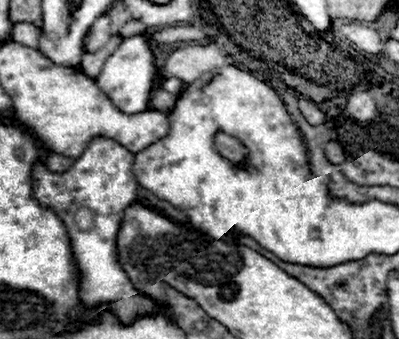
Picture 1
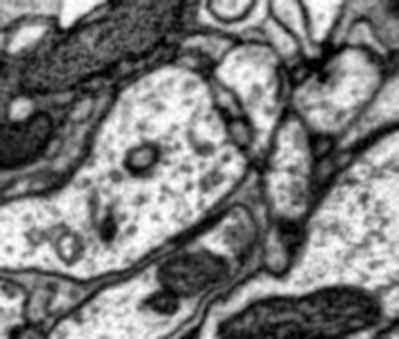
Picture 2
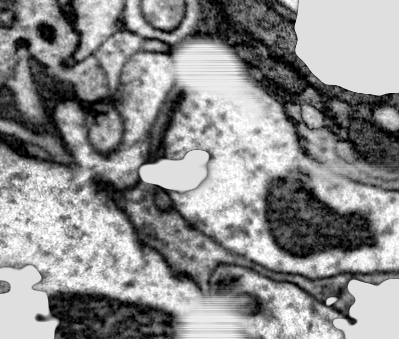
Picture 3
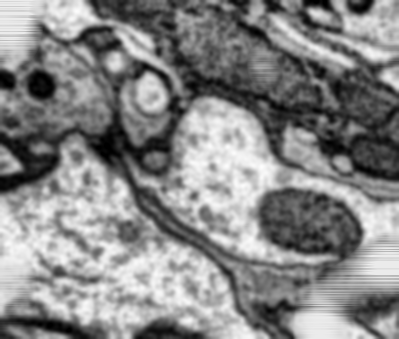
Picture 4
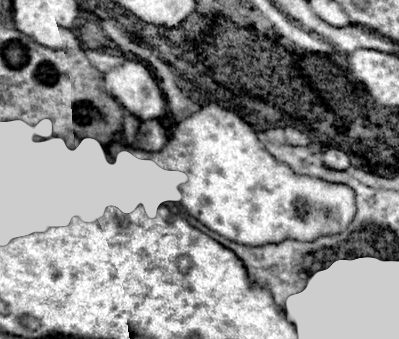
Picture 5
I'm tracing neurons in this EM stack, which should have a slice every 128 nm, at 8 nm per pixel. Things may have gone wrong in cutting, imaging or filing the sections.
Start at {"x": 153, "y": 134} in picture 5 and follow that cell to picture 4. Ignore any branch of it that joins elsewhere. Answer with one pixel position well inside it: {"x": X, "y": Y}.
{"x": 154, "y": 160}

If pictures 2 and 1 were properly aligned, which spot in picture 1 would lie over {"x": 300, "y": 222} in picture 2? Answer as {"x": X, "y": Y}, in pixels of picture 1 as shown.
{"x": 88, "y": 228}

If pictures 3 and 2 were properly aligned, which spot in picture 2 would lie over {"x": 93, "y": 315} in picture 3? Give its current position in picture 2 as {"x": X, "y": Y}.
{"x": 305, "y": 315}

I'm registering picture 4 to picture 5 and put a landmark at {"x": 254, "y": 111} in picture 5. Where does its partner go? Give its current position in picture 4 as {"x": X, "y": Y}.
{"x": 258, "y": 123}

